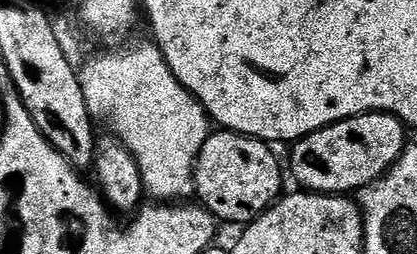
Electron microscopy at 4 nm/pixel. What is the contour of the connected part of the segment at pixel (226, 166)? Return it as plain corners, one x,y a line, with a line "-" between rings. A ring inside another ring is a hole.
228,130
214,131
207,138
193,170
196,199
218,221
248,225
272,208
282,195
281,164
266,141
240,136

